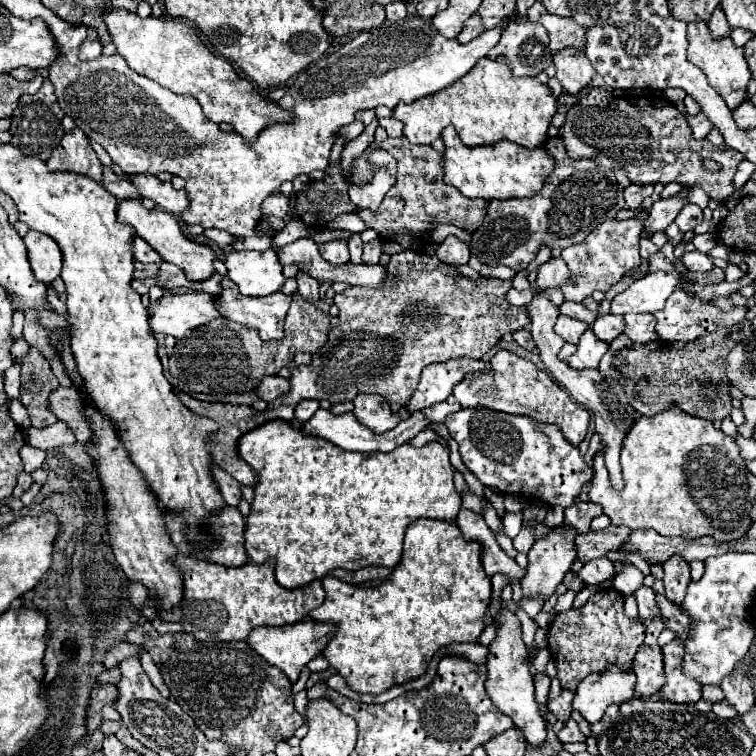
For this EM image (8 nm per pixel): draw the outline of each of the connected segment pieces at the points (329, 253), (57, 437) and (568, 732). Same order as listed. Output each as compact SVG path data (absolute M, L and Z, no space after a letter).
M334 239L334 241L326 241L320 245L320 253L324 255L324 259L328 259L330 263L346 263L350 259L350 253L348 253L348 243L346 241L340 241L340 239Z
M54 423L44 429L28 429L26 443L30 443L32 447L50 451L50 449L56 449L62 445L76 443L76 437L74 437L74 431L66 423Z
M568 719L568 721L566 721L564 729L558 733L558 739L560 739L562 743L576 743L576 741L586 741L586 737L582 735L582 731L578 729L578 725L576 725L576 721L574 721L574 719Z

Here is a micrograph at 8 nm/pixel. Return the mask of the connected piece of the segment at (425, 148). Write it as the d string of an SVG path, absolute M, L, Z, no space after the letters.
M388 137L382 143L372 143L372 147L382 147L392 153L398 161L398 183L386 193L384 201L376 211L362 209L360 219L378 231L380 237L400 243L402 247L422 249L426 243L426 233L436 223L454 223L460 229L472 233L480 219L484 219L484 199L468 199L456 187L444 183L444 159L430 145L414 145L406 137Z

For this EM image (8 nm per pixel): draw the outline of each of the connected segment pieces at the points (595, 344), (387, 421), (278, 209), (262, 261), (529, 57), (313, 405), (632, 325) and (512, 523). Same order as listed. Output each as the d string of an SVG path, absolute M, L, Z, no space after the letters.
M588 329L582 337L580 337L580 343L578 343L578 351L568 357L568 363L570 367L574 369L596 369L602 355L608 351L608 343L604 341L598 341L596 335L592 335L592 331Z
M356 395L352 403L354 403L354 415L374 433L384 433L396 427L396 423L410 417L408 409L400 409L398 413L394 413L382 395Z
M272 193L262 207L263 216L286 217L288 212L289 199L282 193Z
M234 251L226 255L228 277L238 285L242 295L262 297L278 291L286 277L276 251Z
M510 21L504 27L502 39L488 53L490 59L504 55L514 75L536 77L552 65L552 53L548 49L548 33L538 23Z
M304 399L304 401L300 401L298 405L296 405L296 419L300 421L300 425L304 425L304 423L308 423L310 421L310 417L316 413L320 409L320 401L314 401L314 399Z
M640 313L640 315L624 315L624 333L638 343L648 343L648 341L656 341L656 319L650 313Z
M516 512L516 513L506 513L502 523L504 526L505 533L508 537L513 539L516 535L520 532L522 522L523 522L523 513Z

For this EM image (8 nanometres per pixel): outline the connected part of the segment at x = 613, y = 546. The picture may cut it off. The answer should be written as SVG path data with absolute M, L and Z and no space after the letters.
M610 525L602 531L588 531L588 533L578 533L574 539L574 547L576 547L576 557L582 563L588 563L590 559L596 557L604 557L608 551L618 551L620 545L624 543L624 539L628 537L630 529L620 525Z

